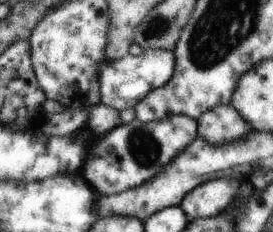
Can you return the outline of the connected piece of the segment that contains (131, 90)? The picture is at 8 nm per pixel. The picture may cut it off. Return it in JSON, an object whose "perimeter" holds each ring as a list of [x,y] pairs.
{"perimeter":[[[150,49],[141,55],[131,55],[103,64],[99,72],[100,99],[103,104],[122,111],[134,106],[152,90],[169,84],[175,68],[173,51]]]}

